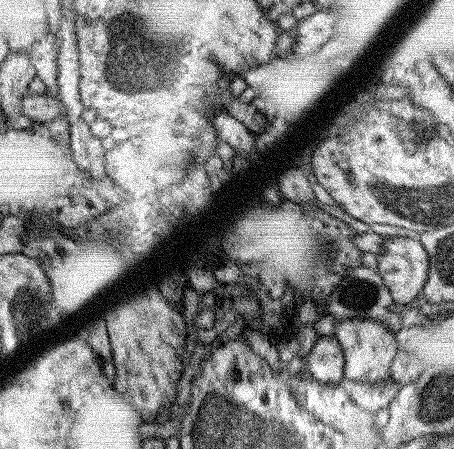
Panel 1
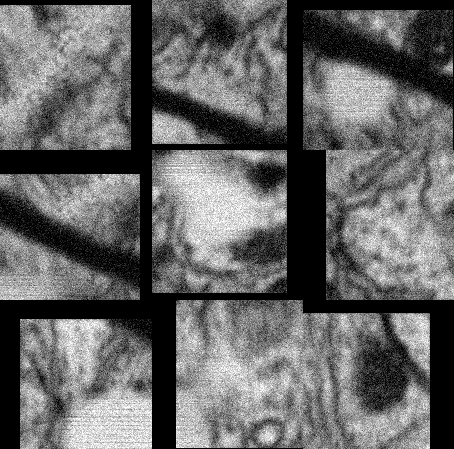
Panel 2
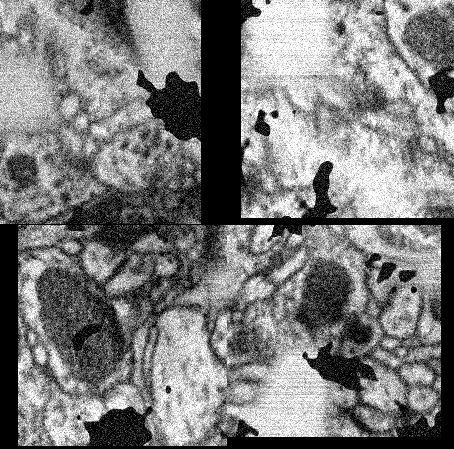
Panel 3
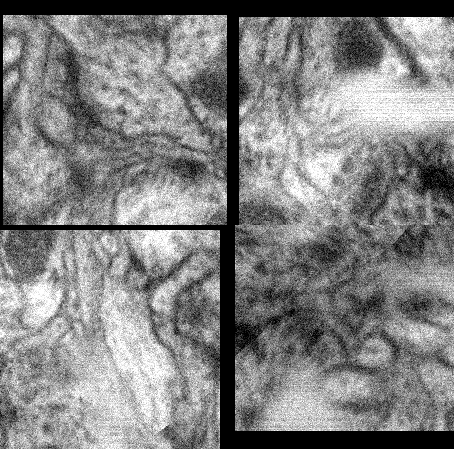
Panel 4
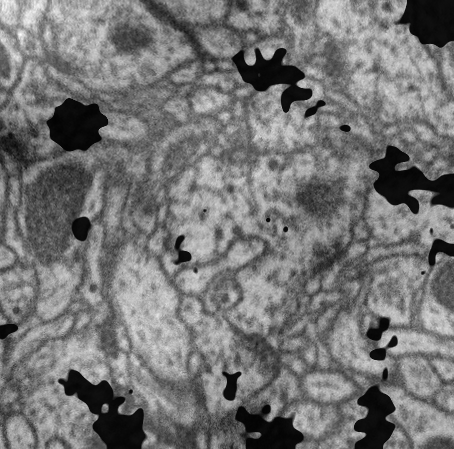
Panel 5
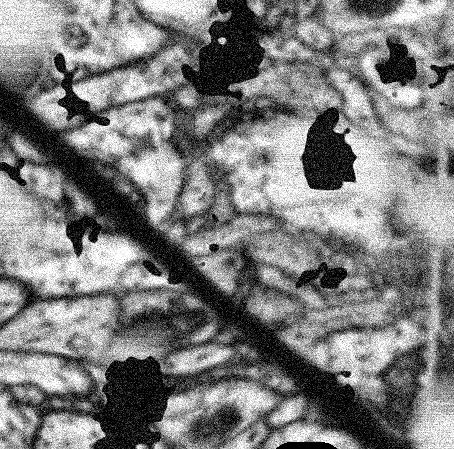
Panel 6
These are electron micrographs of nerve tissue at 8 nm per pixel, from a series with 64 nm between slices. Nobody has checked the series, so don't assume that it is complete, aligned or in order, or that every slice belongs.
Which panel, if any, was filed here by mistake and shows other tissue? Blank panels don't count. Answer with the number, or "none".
6

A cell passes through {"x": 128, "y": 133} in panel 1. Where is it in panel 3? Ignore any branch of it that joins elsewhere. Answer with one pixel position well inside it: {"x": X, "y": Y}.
{"x": 134, "y": 113}

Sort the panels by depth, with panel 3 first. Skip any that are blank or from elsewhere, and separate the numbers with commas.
3, 1, 2, 4, 5

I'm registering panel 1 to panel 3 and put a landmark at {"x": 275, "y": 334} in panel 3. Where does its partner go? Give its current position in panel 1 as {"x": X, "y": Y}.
{"x": 262, "y": 301}

